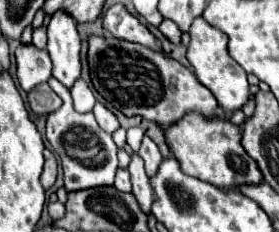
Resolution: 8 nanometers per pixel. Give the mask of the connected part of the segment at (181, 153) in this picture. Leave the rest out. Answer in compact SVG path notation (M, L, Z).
M187 113L181 121L165 131L165 139L171 153L181 163L183 173L203 179L223 191L239 189L243 185L259 185L263 181L257 161L249 157L241 145L241 127L233 125L231 121L223 121L221 117L203 119L197 113Z

